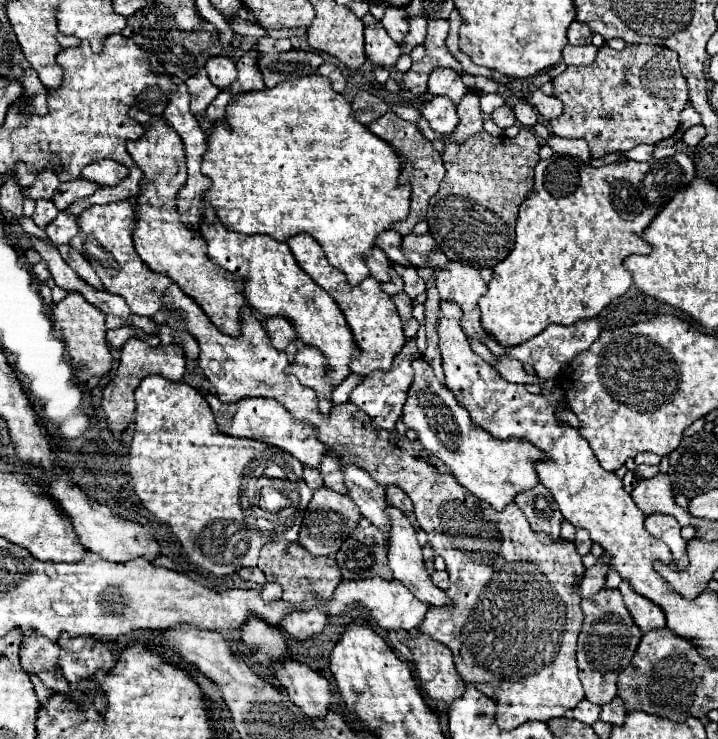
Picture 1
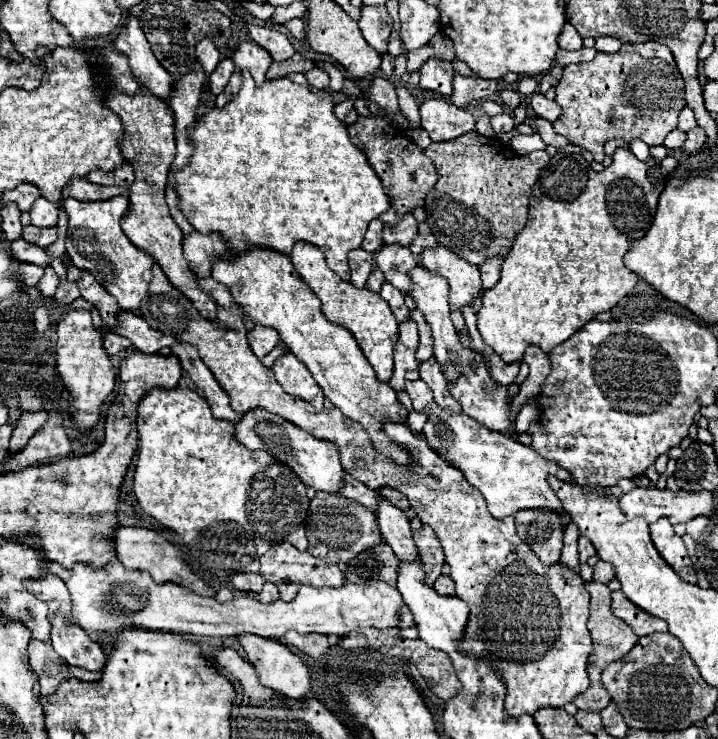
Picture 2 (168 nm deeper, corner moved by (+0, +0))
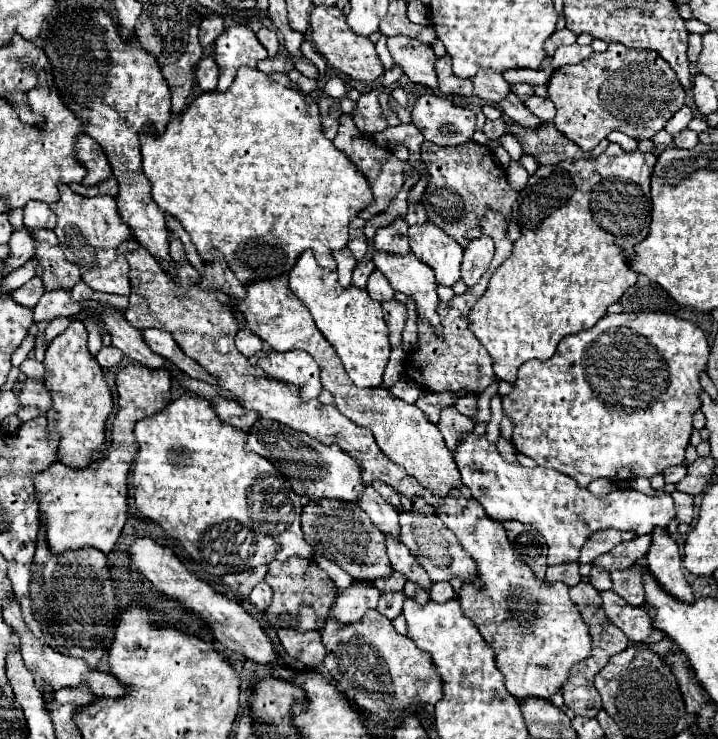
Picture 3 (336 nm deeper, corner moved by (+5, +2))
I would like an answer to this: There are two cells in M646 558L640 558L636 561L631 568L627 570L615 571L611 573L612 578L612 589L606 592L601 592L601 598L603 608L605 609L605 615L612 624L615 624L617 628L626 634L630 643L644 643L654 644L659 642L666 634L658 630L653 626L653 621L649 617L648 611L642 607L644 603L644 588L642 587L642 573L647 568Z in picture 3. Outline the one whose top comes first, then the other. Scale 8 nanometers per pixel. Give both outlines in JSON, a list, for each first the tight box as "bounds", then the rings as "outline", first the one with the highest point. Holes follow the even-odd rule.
[{"bounds":[611,558,647,606],"outline":[[[640,558],[631,568],[611,573],[612,589],[615,594],[626,600],[631,606],[642,606],[644,603],[644,588],[642,573],[647,568],[646,558]]]},{"bounds":[600,589,666,644],"outline":[[[613,589],[601,592],[600,595],[607,619],[626,634],[630,643],[654,644],[666,635],[653,626],[648,611],[642,606],[631,606]]]}]

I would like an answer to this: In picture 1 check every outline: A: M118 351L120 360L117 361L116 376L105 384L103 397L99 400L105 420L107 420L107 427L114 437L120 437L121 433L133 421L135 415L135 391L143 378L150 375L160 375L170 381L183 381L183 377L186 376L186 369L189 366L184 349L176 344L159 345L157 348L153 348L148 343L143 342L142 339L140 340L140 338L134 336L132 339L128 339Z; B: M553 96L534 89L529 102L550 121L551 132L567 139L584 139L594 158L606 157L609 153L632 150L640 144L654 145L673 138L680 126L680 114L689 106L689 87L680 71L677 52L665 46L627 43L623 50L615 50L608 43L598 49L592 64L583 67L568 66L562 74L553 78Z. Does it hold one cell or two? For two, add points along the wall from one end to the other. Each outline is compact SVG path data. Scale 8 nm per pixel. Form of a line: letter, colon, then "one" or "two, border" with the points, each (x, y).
A: one
B: two, border (553, 95), (560, 101), (562, 111), (556, 117), (549, 120)

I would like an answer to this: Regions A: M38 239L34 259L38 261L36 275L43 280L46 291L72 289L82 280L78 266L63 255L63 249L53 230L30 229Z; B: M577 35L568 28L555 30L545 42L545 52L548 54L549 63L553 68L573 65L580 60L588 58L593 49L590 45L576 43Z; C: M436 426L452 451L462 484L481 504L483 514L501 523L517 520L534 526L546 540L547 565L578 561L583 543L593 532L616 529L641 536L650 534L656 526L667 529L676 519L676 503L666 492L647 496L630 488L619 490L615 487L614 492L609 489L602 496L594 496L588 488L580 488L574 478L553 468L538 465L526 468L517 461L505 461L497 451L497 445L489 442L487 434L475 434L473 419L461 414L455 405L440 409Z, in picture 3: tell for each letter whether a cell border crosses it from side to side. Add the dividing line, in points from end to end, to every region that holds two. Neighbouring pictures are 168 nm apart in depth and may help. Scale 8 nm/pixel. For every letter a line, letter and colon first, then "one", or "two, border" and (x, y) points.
A: one
B: two, border (575, 43), (561, 45), (549, 58)
C: two, border (471, 432), (466, 432), (455, 444), (452, 451)

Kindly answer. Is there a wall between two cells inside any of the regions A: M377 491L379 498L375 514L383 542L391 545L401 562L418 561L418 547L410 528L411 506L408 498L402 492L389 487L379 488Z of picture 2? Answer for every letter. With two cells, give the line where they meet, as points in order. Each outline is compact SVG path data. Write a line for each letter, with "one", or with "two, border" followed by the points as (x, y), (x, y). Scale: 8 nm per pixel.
A: two, border (379, 497), (382, 496), (393, 505), (408, 512)

